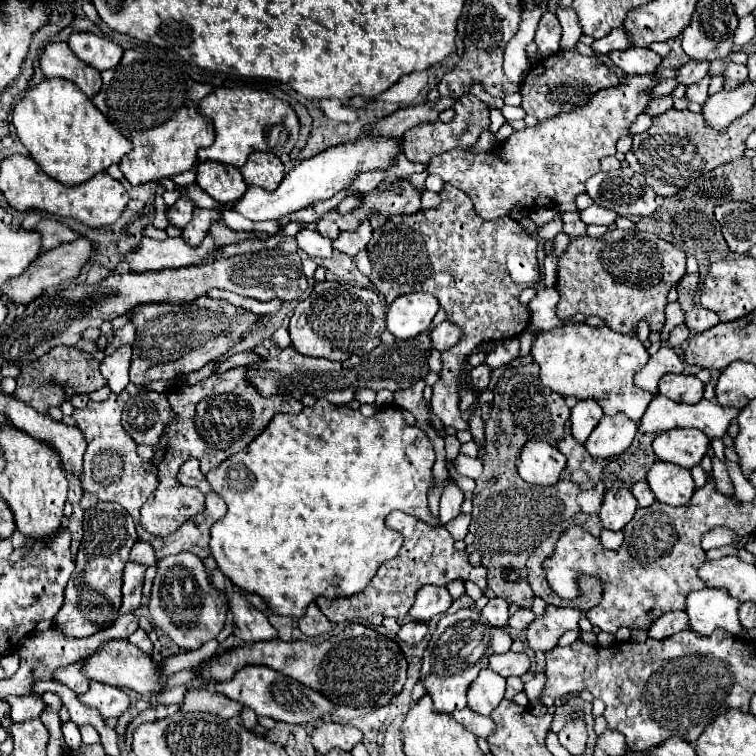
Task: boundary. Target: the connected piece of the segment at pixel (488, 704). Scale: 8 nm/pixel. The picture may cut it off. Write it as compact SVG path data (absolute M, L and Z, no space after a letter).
M490 667L482 669L480 675L468 689L468 707L480 715L490 715L504 697L506 679L494 673Z

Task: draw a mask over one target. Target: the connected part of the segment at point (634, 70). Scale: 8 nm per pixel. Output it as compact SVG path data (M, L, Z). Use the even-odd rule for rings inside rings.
M628 47L624 51L610 51L608 59L626 75L654 73L654 69L658 69L660 65L660 57L652 49L640 49L640 47Z

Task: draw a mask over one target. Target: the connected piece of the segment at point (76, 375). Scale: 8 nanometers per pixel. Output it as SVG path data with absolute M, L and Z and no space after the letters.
M56 345L48 353L44 353L38 361L32 361L20 369L20 377L16 379L14 399L26 401L38 413L48 413L50 407L60 407L64 401L70 401L76 393L90 393L106 385L100 375L100 363L92 361L90 355L76 351L74 347Z

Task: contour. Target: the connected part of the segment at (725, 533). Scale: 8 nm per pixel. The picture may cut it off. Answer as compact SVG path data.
M712 529L704 535L702 539L702 549L708 551L710 549L716 549L721 546L732 545L741 537L736 535L731 529Z

